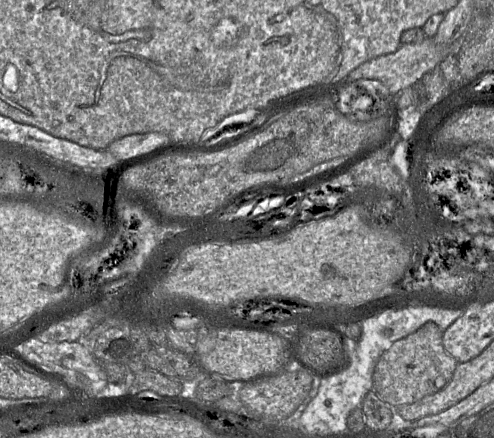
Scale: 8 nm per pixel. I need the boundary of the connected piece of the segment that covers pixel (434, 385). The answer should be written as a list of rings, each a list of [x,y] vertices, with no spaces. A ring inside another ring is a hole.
[[[427,322],[414,333],[394,342],[378,359],[373,372],[373,390],[389,406],[398,407],[436,393],[451,380],[458,362],[443,346],[443,332]]]

